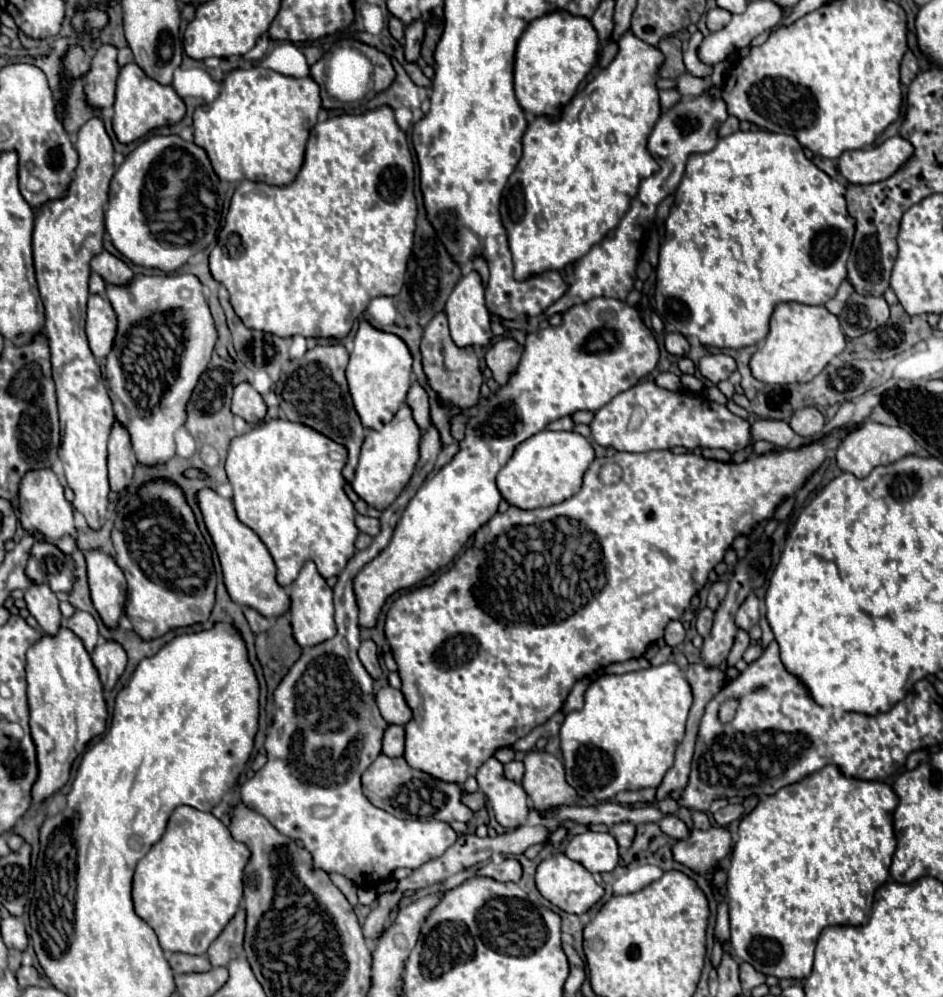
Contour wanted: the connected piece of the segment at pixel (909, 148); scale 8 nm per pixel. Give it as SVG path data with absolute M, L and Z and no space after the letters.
M895 135L881 145L859 149L859 151L845 151L839 157L839 173L857 185L869 185L891 177L899 171L913 155L913 145Z

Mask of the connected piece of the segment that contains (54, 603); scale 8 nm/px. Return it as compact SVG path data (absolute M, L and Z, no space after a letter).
M31 583L29 589L25 591L25 603L29 613L37 619L37 623L45 633L55 635L59 631L63 619L59 611L59 601L55 593L49 587L45 587L45 583L41 585Z

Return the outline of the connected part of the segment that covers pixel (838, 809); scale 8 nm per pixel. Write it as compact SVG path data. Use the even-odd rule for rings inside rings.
M827 765L815 775L803 779L801 783L789 785L779 789L773 797L763 799L747 817L741 819L739 825L739 839L731 853L731 867L727 871L726 896L729 905L729 921L731 921L731 945L737 959L753 965L763 975L773 975L777 979L795 979L805 981L811 975L813 967L813 949L819 933L829 925L863 925L869 915L869 907L874 901L875 889L885 883L889 877L889 865L895 851L895 833L893 833L893 821L891 815L897 807L897 795L893 789L885 783L877 781L857 781L853 777L843 777L839 767Z

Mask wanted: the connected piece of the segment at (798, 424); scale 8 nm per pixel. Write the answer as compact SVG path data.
M805 407L805 409L795 411L789 425L797 435L811 437L811 435L815 435L815 433L819 433L823 429L825 417L821 415L821 411L817 407Z

